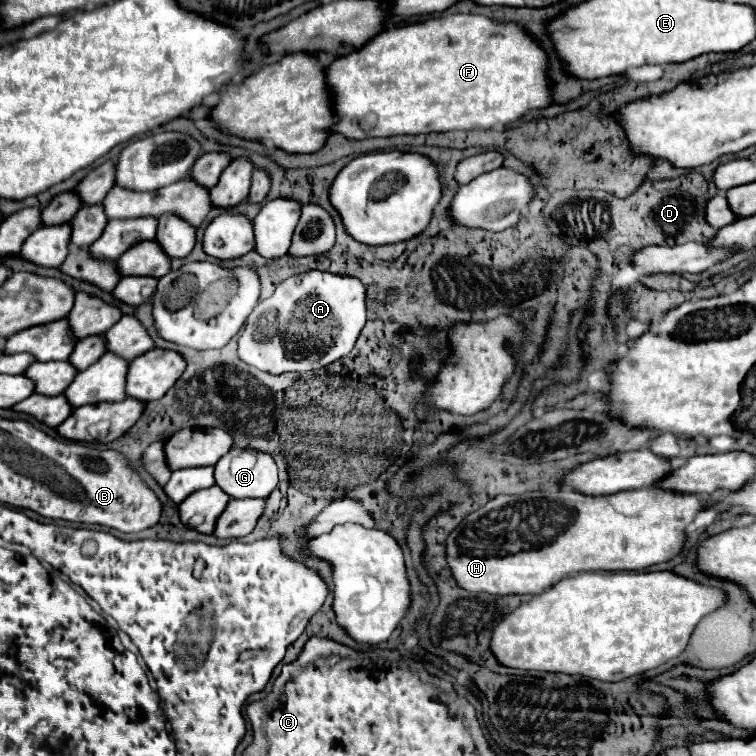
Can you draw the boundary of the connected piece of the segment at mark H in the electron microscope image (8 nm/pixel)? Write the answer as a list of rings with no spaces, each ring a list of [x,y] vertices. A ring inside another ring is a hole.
[[[656,486],[604,496],[586,496],[572,490],[560,490],[554,494],[526,492],[520,496],[496,496],[486,506],[468,514],[448,536],[448,564],[458,586],[470,592],[488,592],[496,596],[540,594],[558,580],[580,572],[644,570],[652,564],[676,558],[686,542],[686,524],[706,508],[710,508],[710,502],[700,500],[698,496]]]

